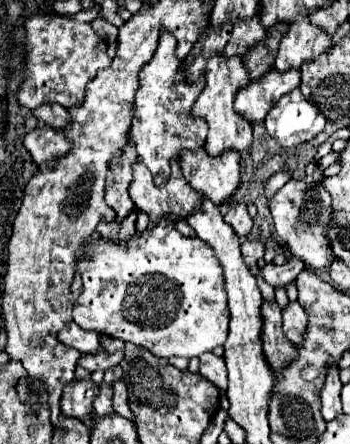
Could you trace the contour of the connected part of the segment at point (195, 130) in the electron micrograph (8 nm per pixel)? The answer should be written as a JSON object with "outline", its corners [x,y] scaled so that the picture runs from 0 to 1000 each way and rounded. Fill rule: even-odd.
{"outline":[[[457,65],[451,110],[400,160],[400,200],[389,209],[389,245],[377,264],[371,313],[389,327],[400,363],[440,390],[446,417],[463,417],[486,390],[486,358],[526,336],[571,336],[589,318],[594,282],[571,264],[549,264],[549,236],[589,196],[583,169],[560,187],[537,187],[520,164],[520,137],[503,128],[503,83]]]}

